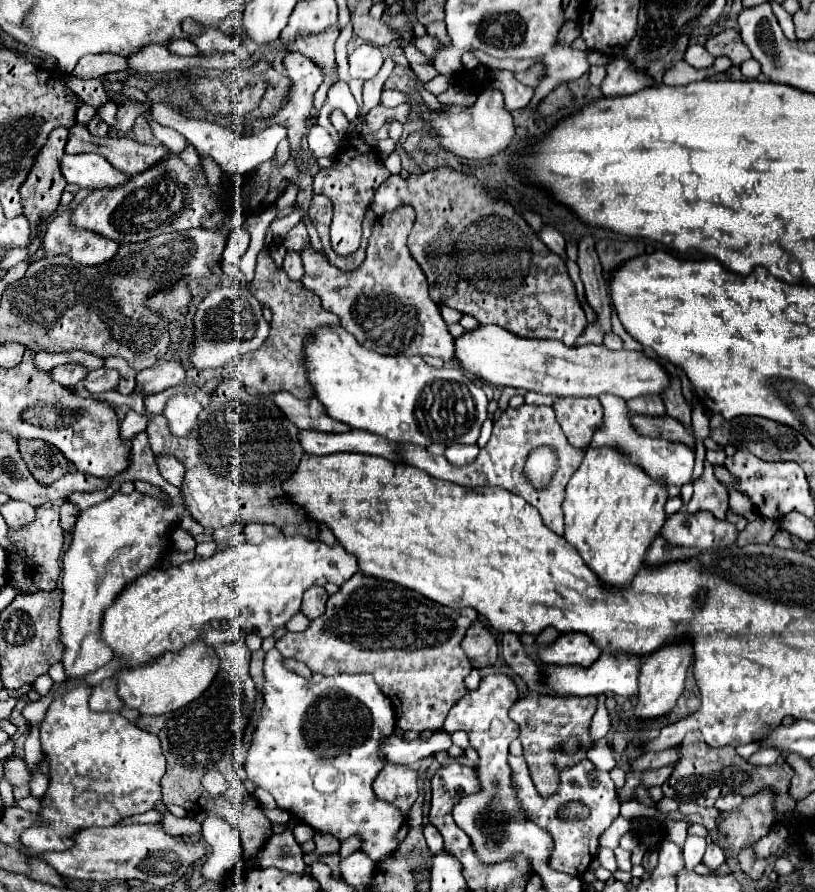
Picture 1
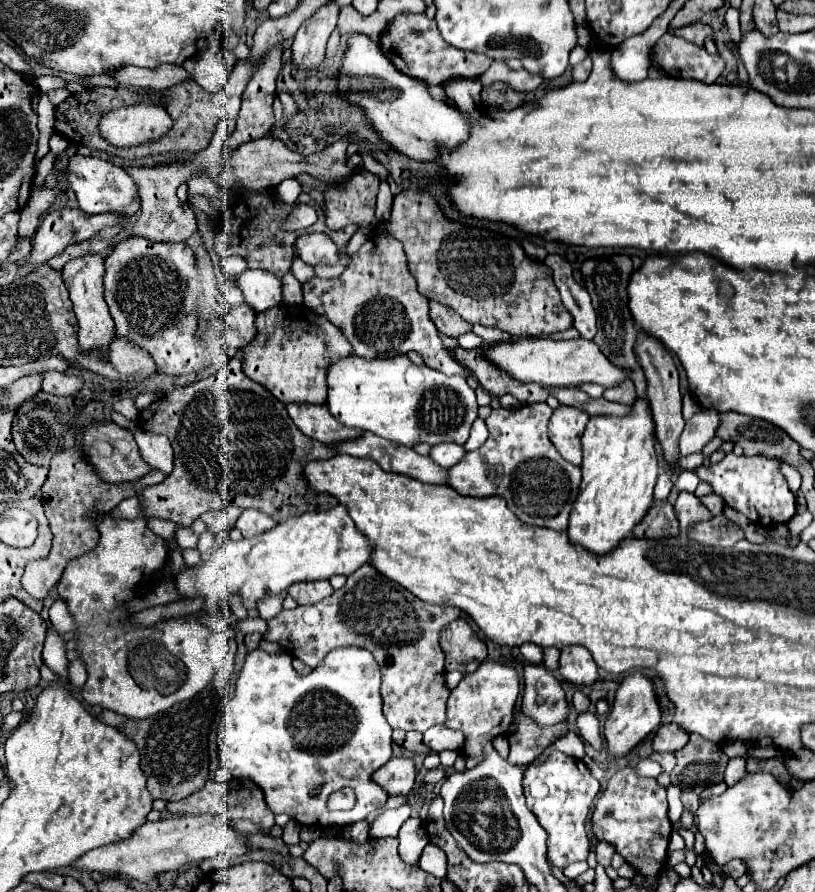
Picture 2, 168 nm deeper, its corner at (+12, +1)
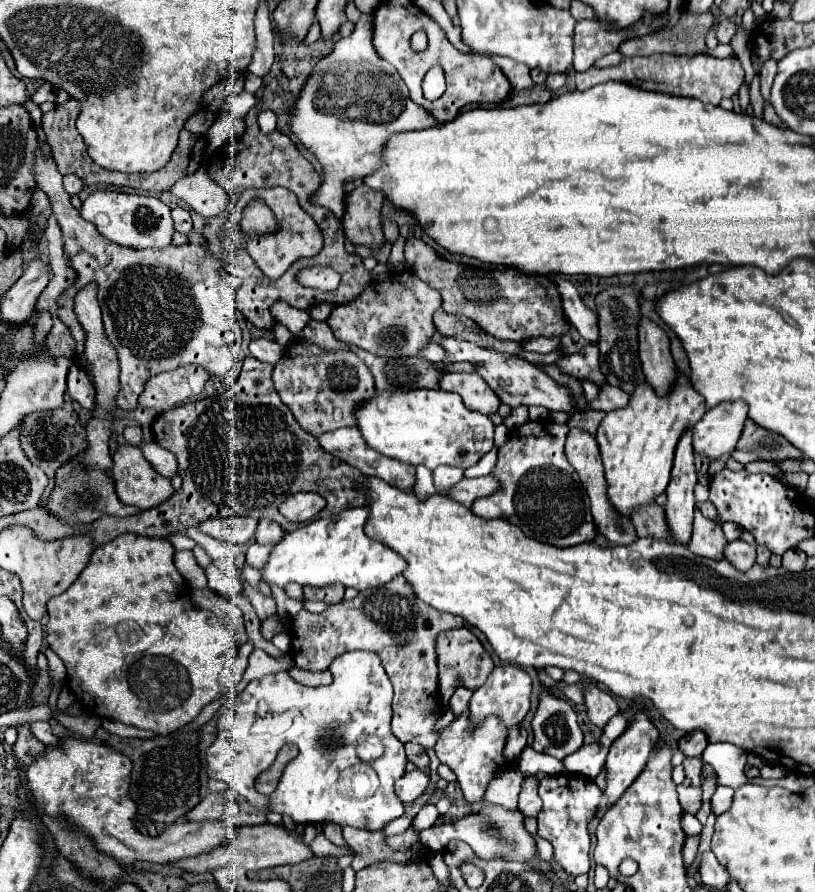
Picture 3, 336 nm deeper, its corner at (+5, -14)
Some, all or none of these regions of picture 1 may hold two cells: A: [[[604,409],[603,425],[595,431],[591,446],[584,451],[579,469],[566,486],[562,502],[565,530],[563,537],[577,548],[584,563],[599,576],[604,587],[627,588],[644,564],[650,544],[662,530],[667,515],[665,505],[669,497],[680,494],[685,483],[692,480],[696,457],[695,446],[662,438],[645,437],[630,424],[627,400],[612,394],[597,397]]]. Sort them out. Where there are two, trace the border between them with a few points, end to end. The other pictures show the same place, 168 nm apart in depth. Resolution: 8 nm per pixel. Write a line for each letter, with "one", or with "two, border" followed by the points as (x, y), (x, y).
A: two, border (591, 446), (612, 445), (618, 448), (654, 479), (660, 479), (669, 496)

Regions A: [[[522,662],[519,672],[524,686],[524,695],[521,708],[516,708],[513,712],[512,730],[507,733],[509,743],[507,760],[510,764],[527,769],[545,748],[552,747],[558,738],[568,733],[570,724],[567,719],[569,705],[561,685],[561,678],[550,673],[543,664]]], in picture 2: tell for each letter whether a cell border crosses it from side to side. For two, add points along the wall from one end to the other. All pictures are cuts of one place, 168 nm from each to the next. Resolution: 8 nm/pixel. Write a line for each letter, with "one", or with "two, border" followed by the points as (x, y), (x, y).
A: two, border (520, 710), (541, 724), (555, 723), (563, 718), (566, 719)

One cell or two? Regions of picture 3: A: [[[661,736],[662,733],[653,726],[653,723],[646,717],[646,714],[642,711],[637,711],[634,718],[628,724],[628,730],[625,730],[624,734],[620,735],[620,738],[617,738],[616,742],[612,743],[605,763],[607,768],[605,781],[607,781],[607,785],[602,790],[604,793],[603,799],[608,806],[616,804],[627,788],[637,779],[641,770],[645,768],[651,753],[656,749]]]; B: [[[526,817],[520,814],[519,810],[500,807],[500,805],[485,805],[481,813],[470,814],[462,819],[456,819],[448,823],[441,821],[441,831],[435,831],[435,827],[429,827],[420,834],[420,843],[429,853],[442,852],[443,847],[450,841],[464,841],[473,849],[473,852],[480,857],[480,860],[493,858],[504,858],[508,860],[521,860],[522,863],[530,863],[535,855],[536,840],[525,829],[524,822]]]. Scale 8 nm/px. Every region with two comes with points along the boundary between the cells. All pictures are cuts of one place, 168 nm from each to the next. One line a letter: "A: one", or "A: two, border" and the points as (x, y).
A: one
B: one

